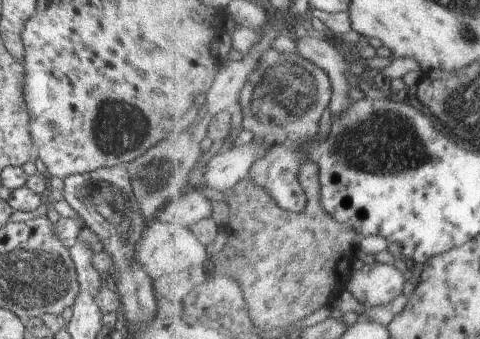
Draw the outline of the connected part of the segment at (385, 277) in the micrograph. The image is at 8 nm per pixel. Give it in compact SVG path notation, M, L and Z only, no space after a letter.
M377 261L353 271L344 288L351 291L359 302L380 308L403 295L405 276L395 266Z

